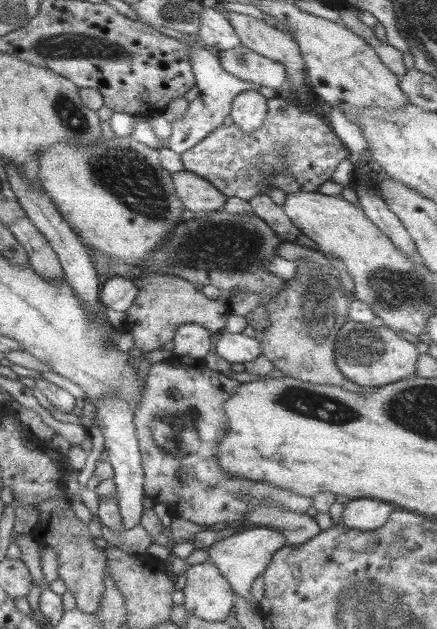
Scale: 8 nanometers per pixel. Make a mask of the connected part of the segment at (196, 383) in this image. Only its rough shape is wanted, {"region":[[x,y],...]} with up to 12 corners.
{"region":[[204,359],[152,364],[133,424],[145,495],[210,528],[271,499],[313,498],[233,477],[215,451],[242,383]]}

